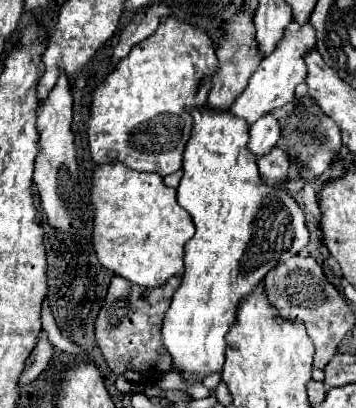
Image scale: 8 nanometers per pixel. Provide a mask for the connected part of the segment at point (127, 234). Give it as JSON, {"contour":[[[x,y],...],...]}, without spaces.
{"contour":[[[101,164],[93,174],[93,190],[91,200],[95,206],[93,220],[93,246],[99,262],[113,270],[117,276],[127,278],[133,284],[145,288],[157,288],[165,284],[171,276],[181,276],[185,272],[185,244],[195,236],[195,224],[179,204],[175,196],[175,188],[167,188],[159,174],[137,172],[125,164]]]}

